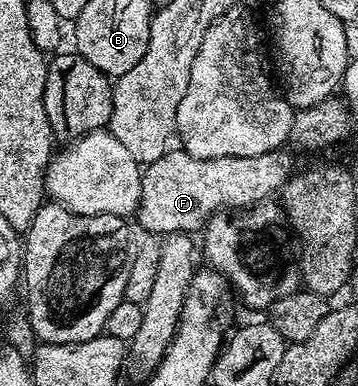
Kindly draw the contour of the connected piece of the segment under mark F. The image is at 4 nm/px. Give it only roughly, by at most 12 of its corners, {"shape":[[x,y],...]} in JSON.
{"shape":[[172,147],[140,174],[148,235],[203,230],[293,176],[281,147],[202,159]]}

